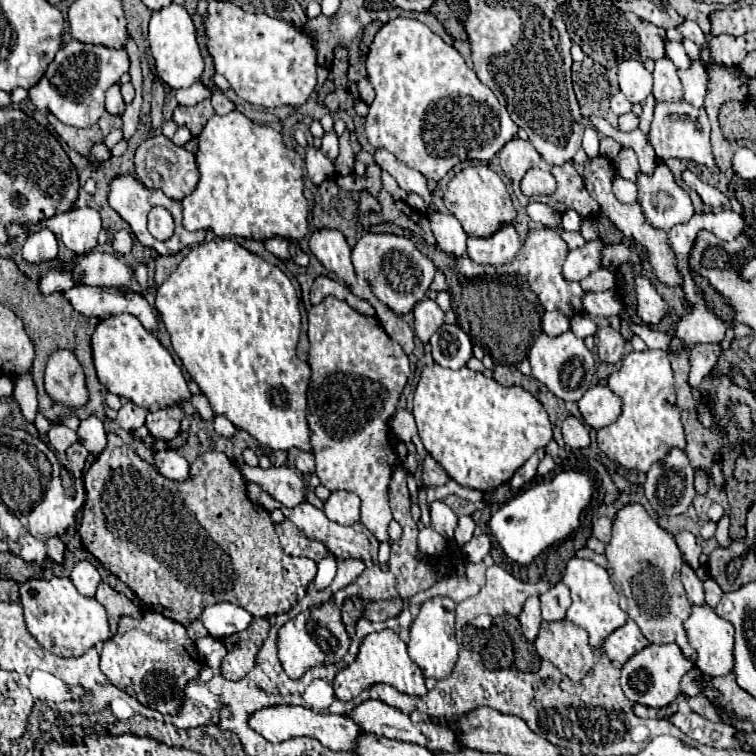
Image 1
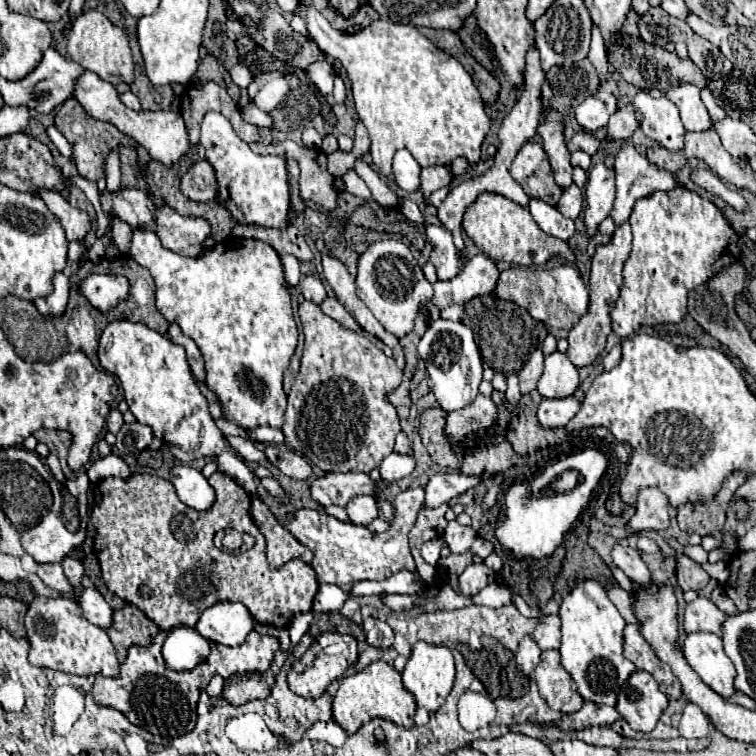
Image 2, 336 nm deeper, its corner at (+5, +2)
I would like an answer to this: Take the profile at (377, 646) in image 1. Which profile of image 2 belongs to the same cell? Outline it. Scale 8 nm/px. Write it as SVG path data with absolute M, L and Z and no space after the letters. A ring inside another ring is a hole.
M383 660L371 662L361 672L345 676L333 696L333 718L347 734L357 732L357 728L371 718L387 718L399 726L409 728L413 726L415 708L415 696L403 686L401 674Z

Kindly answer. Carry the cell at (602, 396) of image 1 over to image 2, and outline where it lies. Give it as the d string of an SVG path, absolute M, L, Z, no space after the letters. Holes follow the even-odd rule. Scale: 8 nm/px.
M575 396L567 398L553 398L553 400L543 400L537 410L537 418L541 426L547 428L559 428L567 426L569 420L581 410L581 400Z

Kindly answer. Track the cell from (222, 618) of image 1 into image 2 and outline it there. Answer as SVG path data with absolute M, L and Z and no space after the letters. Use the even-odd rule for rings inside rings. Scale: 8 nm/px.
M217 602L201 614L195 630L217 644L241 646L253 630L253 616L239 602Z

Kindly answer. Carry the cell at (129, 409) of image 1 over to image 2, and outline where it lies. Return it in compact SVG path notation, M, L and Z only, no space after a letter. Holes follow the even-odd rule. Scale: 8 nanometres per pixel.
M115 408L115 410L111 410L111 414L109 414L109 418L107 418L107 428L109 428L109 432L117 434L121 426L123 426L123 414Z

